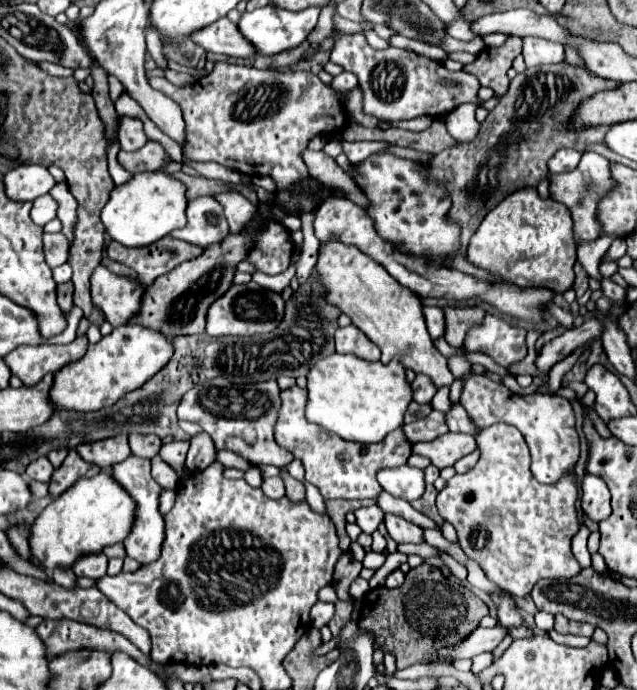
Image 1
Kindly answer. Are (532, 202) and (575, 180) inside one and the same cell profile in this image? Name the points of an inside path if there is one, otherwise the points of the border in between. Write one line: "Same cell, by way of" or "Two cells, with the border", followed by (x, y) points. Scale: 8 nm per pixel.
Two cells, with the border (550, 195), (553, 200), (562, 202), (565, 206), (569, 207), (574, 222), (574, 239), (578, 244)

